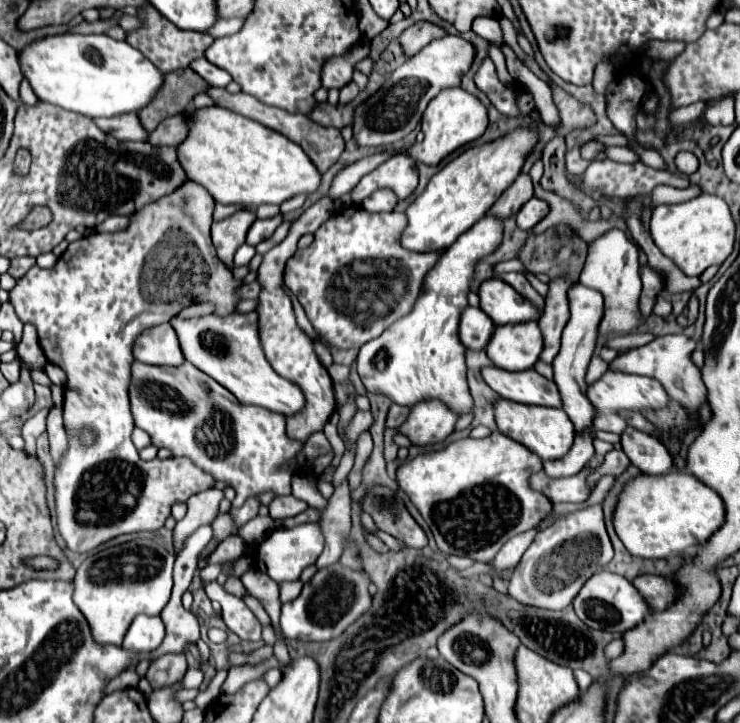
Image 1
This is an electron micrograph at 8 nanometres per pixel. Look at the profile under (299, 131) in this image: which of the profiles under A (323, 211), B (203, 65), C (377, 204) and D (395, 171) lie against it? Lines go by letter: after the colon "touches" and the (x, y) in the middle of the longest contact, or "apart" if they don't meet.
A: apart
B: touches (217, 86)
C: apart
D: apart

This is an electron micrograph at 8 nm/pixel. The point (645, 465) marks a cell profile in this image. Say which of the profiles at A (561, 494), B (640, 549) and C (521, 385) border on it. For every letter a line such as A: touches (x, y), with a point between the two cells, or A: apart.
A: apart
B: touches (655, 474)
C: apart

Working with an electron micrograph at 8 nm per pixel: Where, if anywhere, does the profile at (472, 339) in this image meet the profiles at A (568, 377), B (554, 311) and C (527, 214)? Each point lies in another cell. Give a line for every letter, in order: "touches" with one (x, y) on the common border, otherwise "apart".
A: apart
B: apart
C: apart

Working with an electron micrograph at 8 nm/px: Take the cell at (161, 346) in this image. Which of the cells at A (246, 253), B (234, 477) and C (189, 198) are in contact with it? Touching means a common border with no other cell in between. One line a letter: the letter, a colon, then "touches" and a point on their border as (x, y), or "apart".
A: apart
B: touches (158, 365)
C: touches (142, 333)

